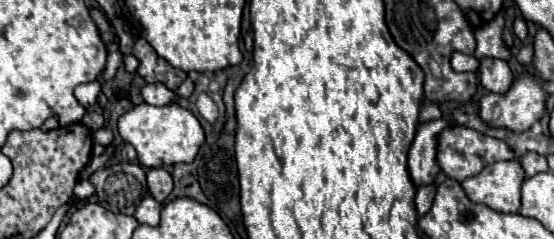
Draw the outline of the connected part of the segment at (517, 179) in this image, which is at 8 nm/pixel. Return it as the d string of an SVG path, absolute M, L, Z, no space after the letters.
M500 160L488 164L480 174L462 182L472 202L486 204L496 212L514 214L520 210L520 188L524 168L518 160Z

